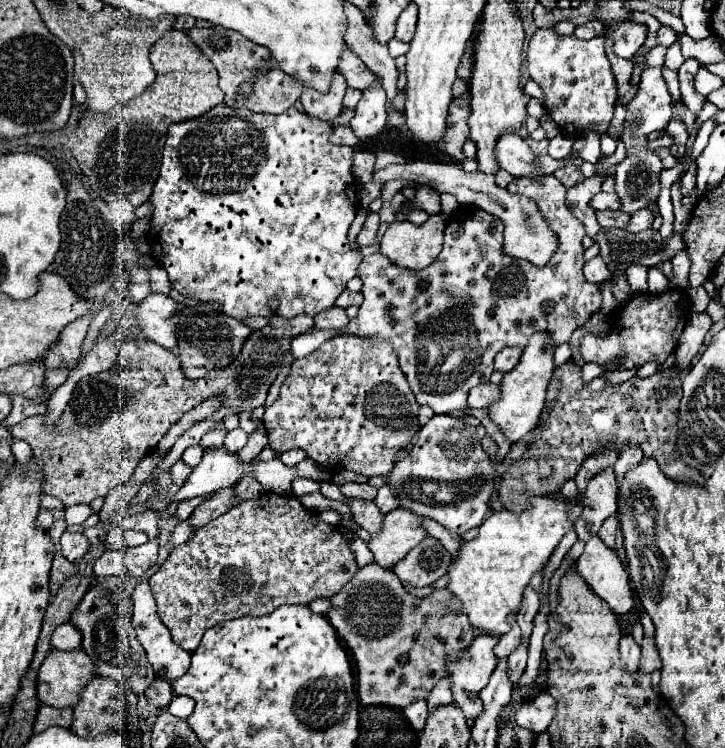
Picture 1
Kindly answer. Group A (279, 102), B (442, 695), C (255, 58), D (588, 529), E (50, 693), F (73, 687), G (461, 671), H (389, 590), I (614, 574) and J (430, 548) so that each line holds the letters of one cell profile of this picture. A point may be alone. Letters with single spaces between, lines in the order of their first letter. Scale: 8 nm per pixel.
A C
B
D
E F
G
H
I
J

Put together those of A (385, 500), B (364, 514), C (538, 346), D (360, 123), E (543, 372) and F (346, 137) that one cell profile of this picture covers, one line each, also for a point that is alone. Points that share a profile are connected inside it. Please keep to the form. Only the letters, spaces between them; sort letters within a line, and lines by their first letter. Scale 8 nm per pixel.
A
B
C E
D
F

